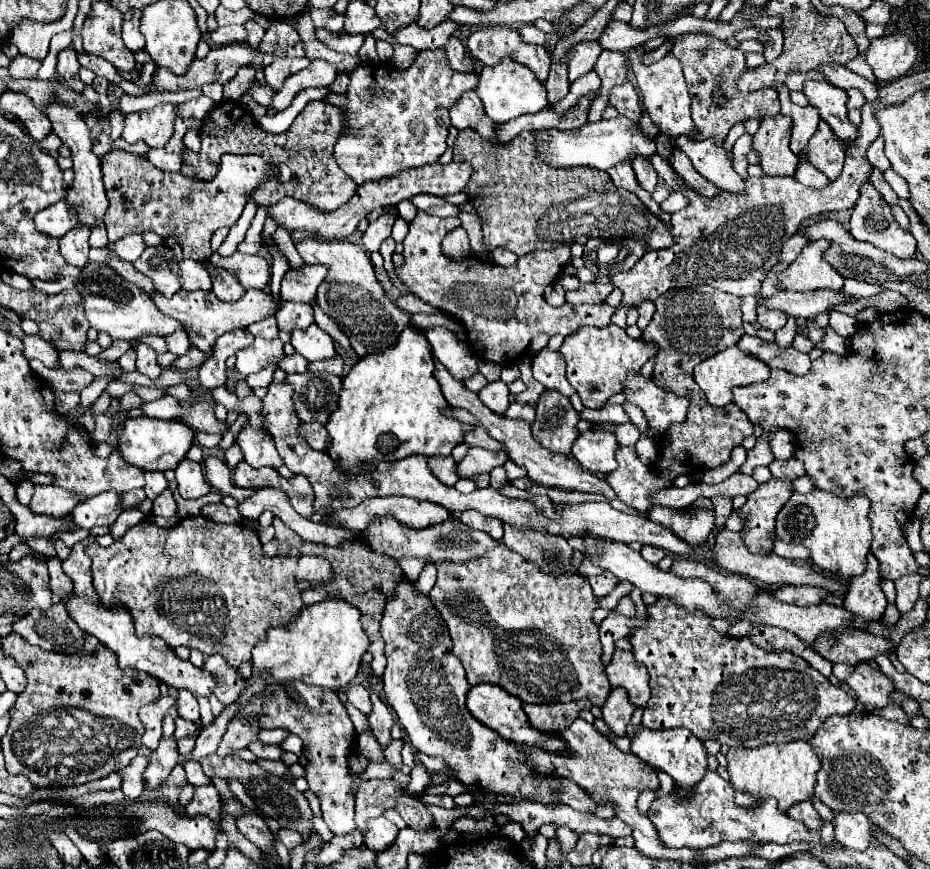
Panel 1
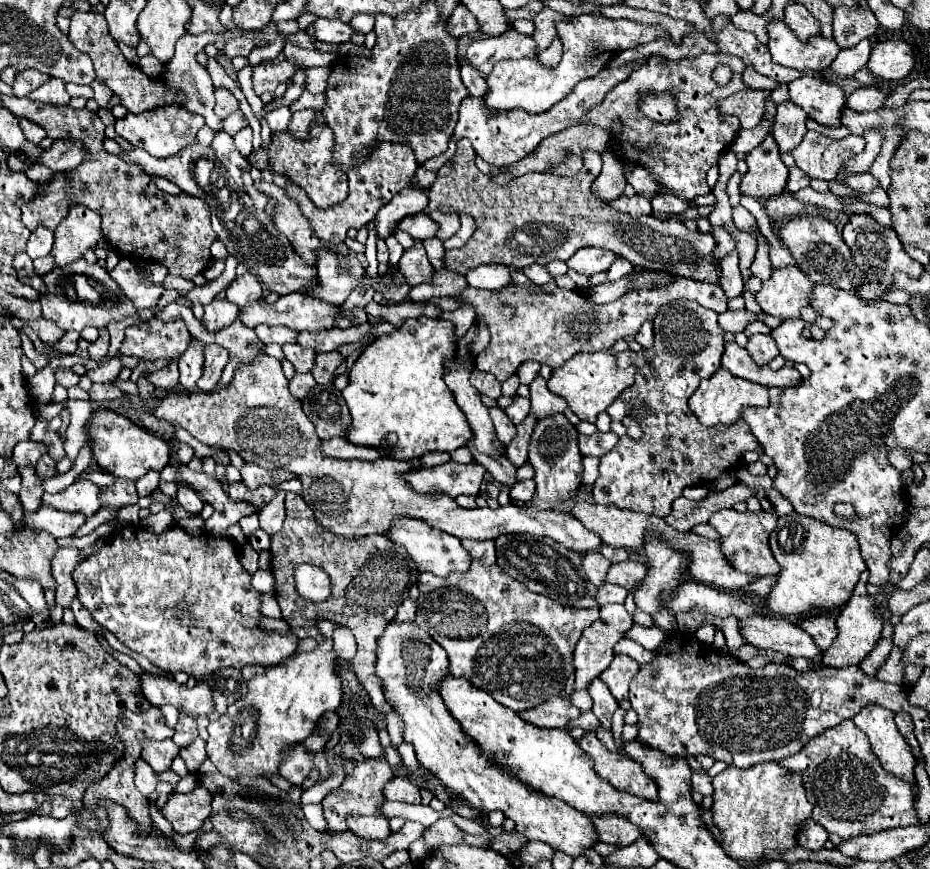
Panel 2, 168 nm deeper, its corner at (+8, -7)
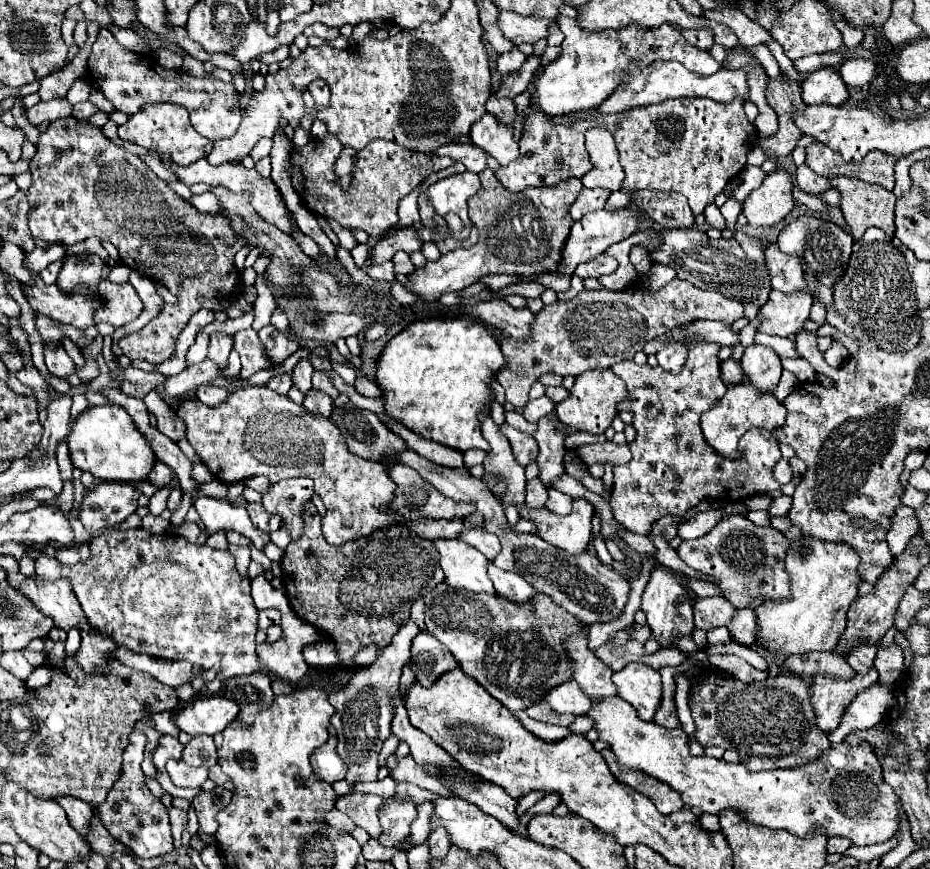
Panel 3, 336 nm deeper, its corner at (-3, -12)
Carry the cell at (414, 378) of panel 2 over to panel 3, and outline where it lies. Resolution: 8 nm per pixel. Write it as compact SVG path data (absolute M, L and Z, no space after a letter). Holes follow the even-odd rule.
M453 317L453 319L425 319L413 321L395 337L391 337L377 359L375 383L383 393L385 415L401 421L407 429L423 439L431 439L461 453L469 449L489 451L489 443L479 429L479 411L489 411L489 385L491 377L505 365L499 343L485 331L479 321Z

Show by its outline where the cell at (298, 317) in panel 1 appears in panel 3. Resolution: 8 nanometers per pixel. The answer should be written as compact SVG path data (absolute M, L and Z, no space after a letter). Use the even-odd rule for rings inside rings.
M267 325L259 331L259 339L265 345L265 355L273 363L285 361L289 355L293 355L299 349L299 343L285 337L281 331L277 331L273 325Z

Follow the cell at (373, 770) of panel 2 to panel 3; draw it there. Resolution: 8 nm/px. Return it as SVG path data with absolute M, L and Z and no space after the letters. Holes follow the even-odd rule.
M397 793L389 799L383 799L383 805L379 807L379 821L383 827L383 833L379 841L387 847L397 847L405 837L409 837L409 825L417 817L413 801L401 799Z

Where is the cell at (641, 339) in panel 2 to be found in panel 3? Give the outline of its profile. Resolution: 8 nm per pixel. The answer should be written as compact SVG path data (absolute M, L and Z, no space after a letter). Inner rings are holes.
M669 341L665 343L665 347L657 353L657 361L663 369L667 371L673 371L677 373L681 369L681 365L685 363L685 355L687 355L687 349L679 343L679 341Z

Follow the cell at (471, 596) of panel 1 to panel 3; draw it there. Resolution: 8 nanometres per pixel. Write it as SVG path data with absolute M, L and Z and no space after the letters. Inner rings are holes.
M439 583L429 595L425 595L425 627L435 639L439 639L451 655L457 659L465 675L473 677L489 695L499 699L511 713L523 711L545 695L573 677L571 659L567 655L567 639L571 635L589 635L589 625L569 615L549 599L549 595L535 593L529 603L515 603L501 595L471 593L465 589L451 589L447 583Z

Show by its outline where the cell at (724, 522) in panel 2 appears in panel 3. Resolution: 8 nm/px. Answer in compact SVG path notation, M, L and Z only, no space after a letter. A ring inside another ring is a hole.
M729 515L721 519L707 535L683 541L677 549L689 567L715 577L725 597L737 607L747 607L755 597L785 599L789 597L789 575L785 571L785 547L789 541L773 527L757 527L747 517Z

